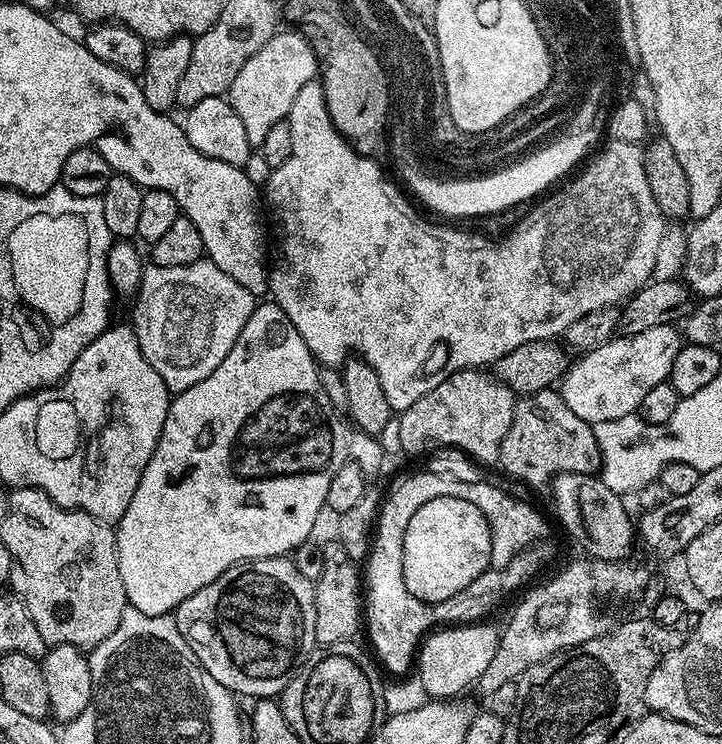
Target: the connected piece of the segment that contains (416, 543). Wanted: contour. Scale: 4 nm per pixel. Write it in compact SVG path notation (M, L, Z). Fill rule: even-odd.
M453 496L434 498L434 502L426 502L426 506L410 518L410 526L406 526L402 554L406 590L427 604L442 602L482 575L488 568L491 553L490 526L476 504Z

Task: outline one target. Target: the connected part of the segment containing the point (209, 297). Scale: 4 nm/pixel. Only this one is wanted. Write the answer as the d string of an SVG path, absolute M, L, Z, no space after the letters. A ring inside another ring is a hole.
M207 258L190 266L149 263L140 276L134 299L132 332L146 362L162 374L172 394L194 386L194 382L202 382L206 374L218 370L218 362L230 354L230 346L238 342L242 326L246 326L258 303L253 293L238 286L230 274Z

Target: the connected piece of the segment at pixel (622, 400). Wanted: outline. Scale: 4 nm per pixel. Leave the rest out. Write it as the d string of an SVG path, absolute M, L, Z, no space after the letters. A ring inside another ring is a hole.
M663 324L642 334L617 335L602 346L585 351L581 355L584 357L577 364L575 361L559 381L558 391L564 404L593 426L633 415L646 393L667 381L674 358L678 358L682 336L674 329L672 324Z

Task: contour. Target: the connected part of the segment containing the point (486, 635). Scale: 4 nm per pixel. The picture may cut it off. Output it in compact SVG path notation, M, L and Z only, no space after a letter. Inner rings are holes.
M477 622L463 626L444 626L433 631L418 649L415 675L420 676L429 698L456 698L463 688L477 683L484 675L486 666L494 658L500 644L501 633L491 628L491 623Z

